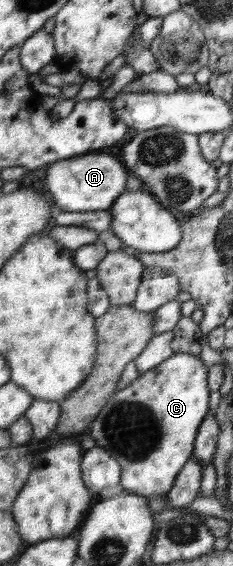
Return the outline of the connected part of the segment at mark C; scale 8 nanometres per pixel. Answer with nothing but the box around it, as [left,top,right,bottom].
[90,353,210,494]

